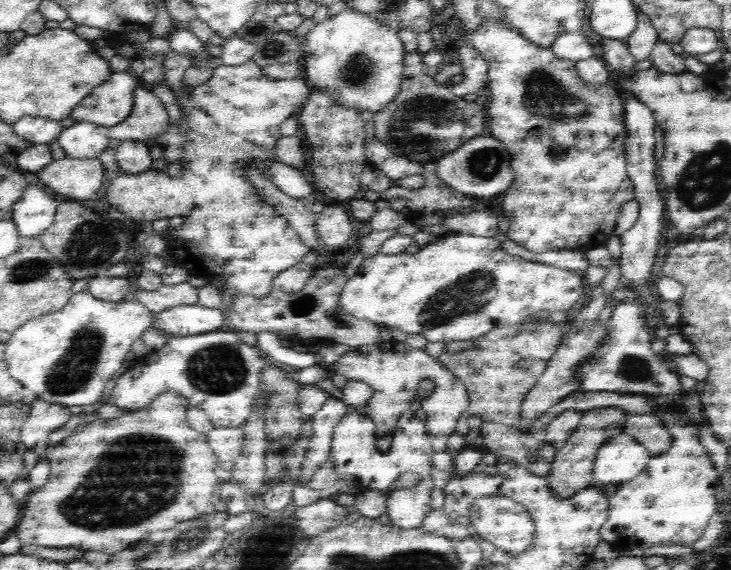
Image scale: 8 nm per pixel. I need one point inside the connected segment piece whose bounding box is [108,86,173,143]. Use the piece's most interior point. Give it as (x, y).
(149, 119)

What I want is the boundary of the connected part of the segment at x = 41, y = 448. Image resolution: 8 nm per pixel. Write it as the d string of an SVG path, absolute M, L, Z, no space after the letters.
M36 397L31 403L30 413L22 427L22 442L36 452L46 452L46 438L52 430L60 428L70 417L68 407L46 402Z

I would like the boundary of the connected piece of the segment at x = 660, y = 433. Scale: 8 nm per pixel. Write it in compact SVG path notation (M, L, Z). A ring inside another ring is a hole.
M628 416L626 434L633 436L650 453L650 456L660 456L672 448L672 434L656 424L650 416Z

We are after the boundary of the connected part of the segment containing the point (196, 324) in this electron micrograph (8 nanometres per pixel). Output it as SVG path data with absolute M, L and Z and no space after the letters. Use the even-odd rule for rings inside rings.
M197 303L192 306L176 306L160 314L156 313L154 327L166 331L171 337L192 336L222 331L226 319L224 310L204 307Z

